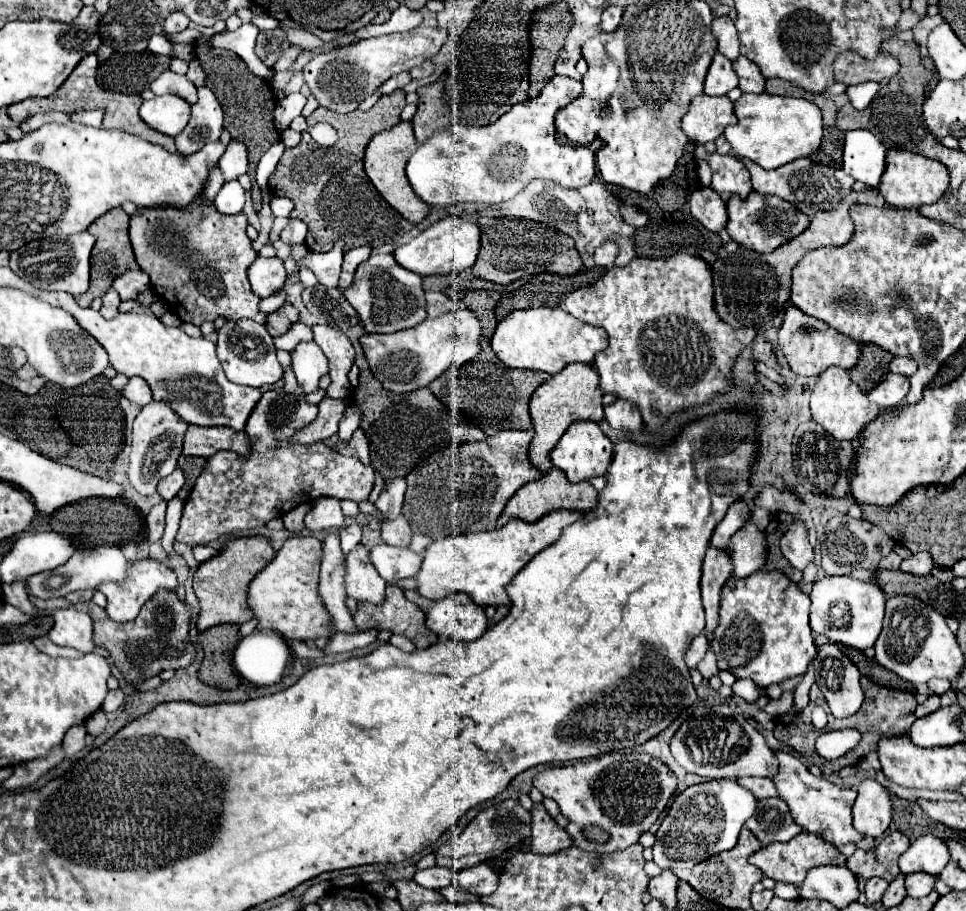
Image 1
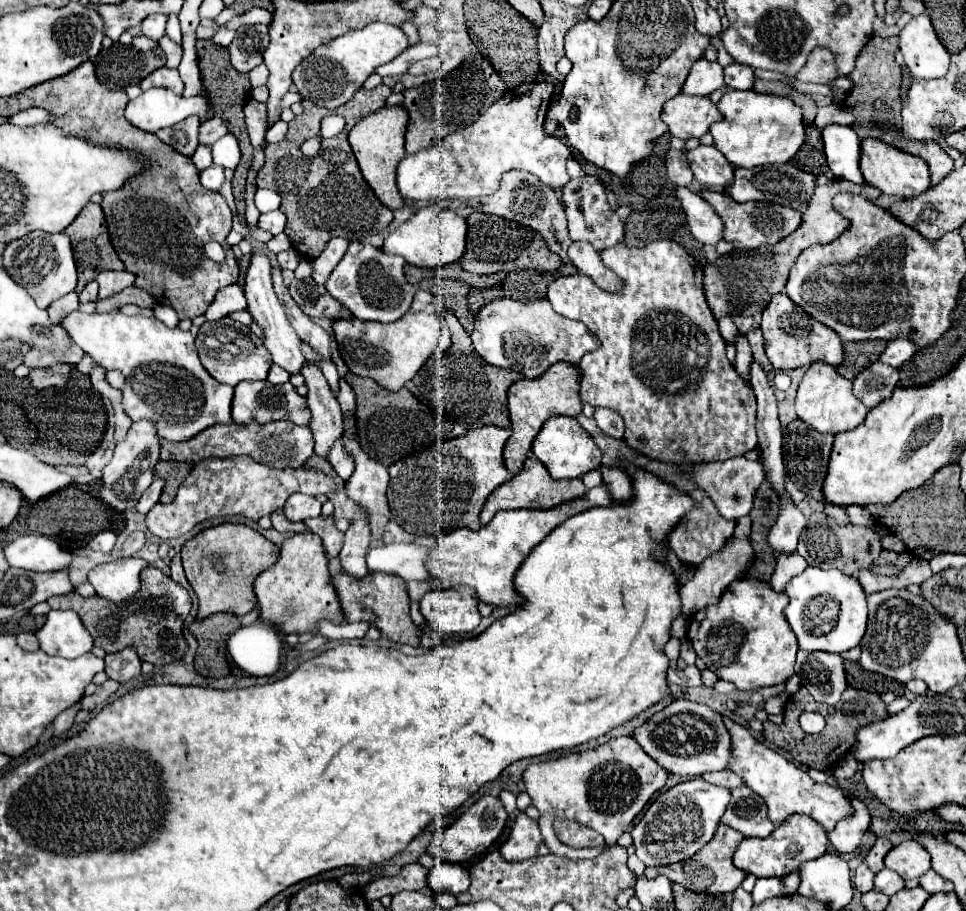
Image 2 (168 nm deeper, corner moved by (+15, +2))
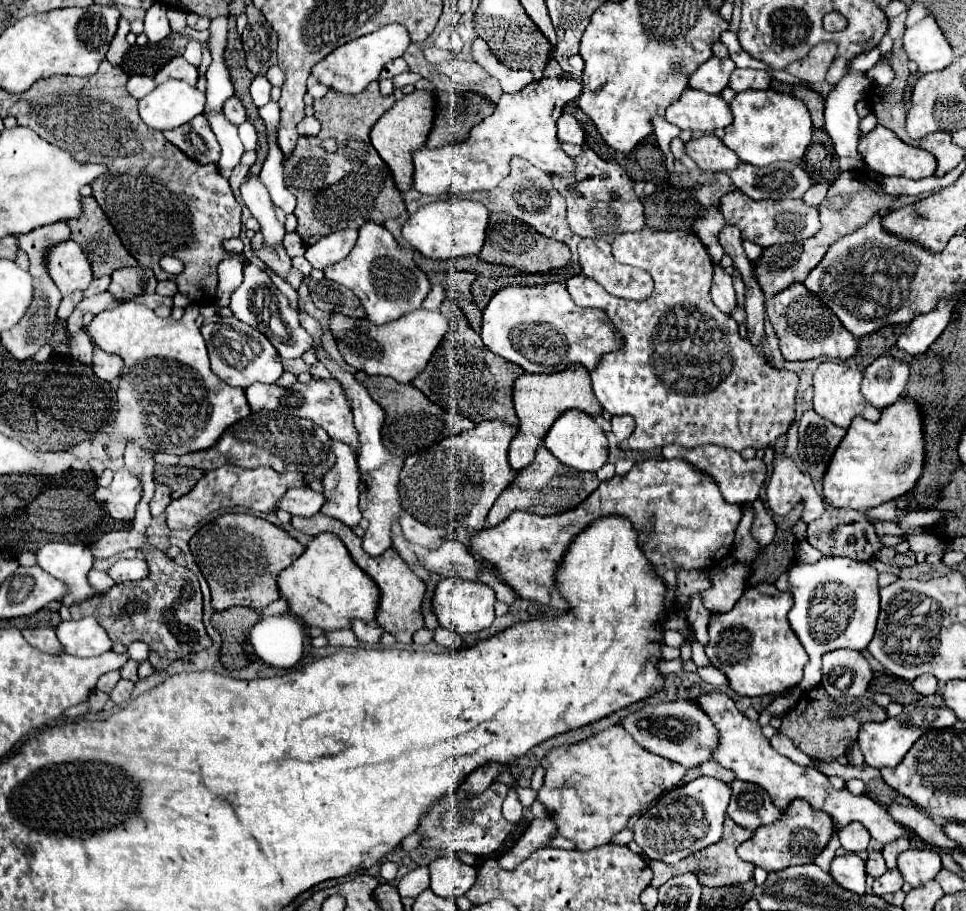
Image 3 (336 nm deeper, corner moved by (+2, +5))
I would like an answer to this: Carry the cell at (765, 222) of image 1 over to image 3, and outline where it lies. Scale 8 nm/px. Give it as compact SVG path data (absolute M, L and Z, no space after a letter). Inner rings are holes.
M731 191L721 197L719 205L727 223L733 223L741 229L743 239L757 243L759 247L769 247L775 243L803 241L819 231L819 213L815 207L805 205L801 199L777 199L777 201L753 201L741 191Z

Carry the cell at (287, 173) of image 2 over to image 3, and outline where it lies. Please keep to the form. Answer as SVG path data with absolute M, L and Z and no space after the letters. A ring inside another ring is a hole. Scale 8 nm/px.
M377 81L369 83L361 95L349 97L329 91L323 99L315 99L315 117L321 121L319 135L337 139L337 153L325 153L317 143L319 135L299 137L293 153L283 161L285 185L297 197L297 233L305 245L339 229L359 229L363 223L383 225L387 219L405 213L403 197L393 183L389 167L381 161L369 141L371 127L393 103L393 95L381 97Z

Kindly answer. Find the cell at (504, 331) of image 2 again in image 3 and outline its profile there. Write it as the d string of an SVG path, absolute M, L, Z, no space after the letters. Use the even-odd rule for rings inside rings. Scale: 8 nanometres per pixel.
M563 283L497 291L483 311L481 339L487 349L523 367L527 373L557 373L575 363L593 371L603 353L623 347L623 339L607 315L597 309L577 307Z

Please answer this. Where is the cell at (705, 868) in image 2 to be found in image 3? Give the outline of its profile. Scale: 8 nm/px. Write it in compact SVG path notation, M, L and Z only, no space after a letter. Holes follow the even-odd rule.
M729 817L725 819L725 829L723 829L723 837L721 837L721 843L715 843L713 847L707 847L705 851L697 851L697 855L691 855L675 865L667 865L667 863L661 863L661 861L649 861L649 867L653 869L653 881L651 885L653 887L661 887L665 881L669 881L671 877L675 875L681 875L681 873L695 873L699 877L699 883L701 885L707 885L707 887L721 887L721 885L735 885L735 883L747 883L749 879L753 879L753 865L739 859L737 855L737 847L747 841L753 833L737 823L733 823Z

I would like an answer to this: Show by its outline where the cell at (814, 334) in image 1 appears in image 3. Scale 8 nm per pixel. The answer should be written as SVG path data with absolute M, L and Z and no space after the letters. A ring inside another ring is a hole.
M793 283L785 291L767 297L765 311L777 333L781 353L787 361L809 361L815 357L847 361L857 353L855 337L845 331L837 315L829 311L827 305L819 303L817 297L809 289L805 289L803 283Z

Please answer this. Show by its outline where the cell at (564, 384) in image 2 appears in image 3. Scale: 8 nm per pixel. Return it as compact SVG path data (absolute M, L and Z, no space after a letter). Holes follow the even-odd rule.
M571 365L559 373L553 375L521 375L515 381L513 389L513 401L515 411L519 417L519 433L513 437L509 447L509 463L515 467L515 471L525 469L535 459L535 451L551 425L557 421L557 417L569 409L581 409L591 417L597 417L603 409L597 403L597 397L591 389L591 377L589 371L581 365Z

